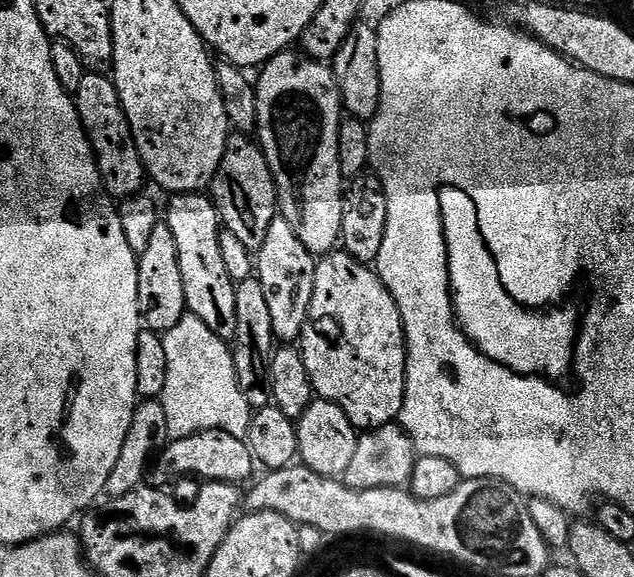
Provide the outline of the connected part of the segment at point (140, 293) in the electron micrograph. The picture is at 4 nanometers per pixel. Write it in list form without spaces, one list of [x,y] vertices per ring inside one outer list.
[[[161,220],[153,233],[145,252],[138,254],[139,271],[137,272],[137,304],[142,325],[157,335],[165,335],[169,328],[181,324],[184,314],[188,313],[185,300],[185,283],[181,281],[181,260],[177,260],[177,240],[173,240],[173,232],[167,227],[166,221]]]

